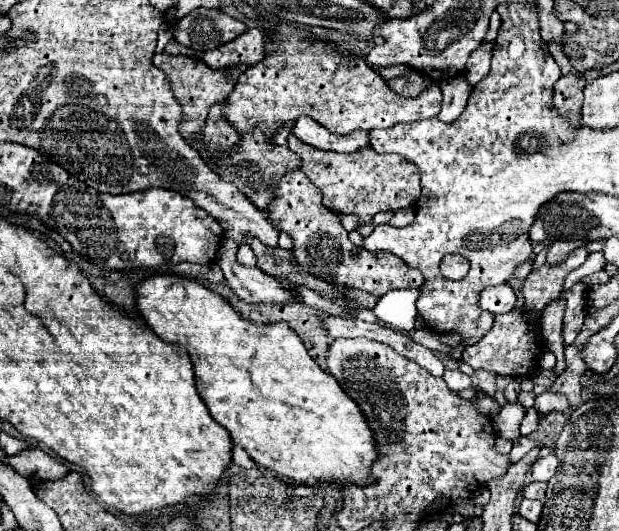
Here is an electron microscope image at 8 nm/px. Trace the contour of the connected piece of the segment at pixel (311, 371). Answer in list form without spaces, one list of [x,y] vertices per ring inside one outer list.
[[[155,275],[155,277],[149,277],[143,283],[139,283],[137,285],[137,307],[139,307],[139,313],[145,317],[147,325],[163,341],[167,341],[171,345],[177,345],[177,347],[181,347],[181,349],[185,349],[189,353],[191,363],[193,363],[193,371],[195,371],[197,391],[201,393],[201,399],[207,405],[211,417],[229,431],[233,443],[237,447],[243,447],[257,465],[265,467],[269,473],[273,473],[277,477],[279,475],[289,477],[295,483],[307,483],[311,477],[317,479],[317,481],[333,479],[335,483],[345,483],[345,481],[353,481],[355,485],[365,485],[367,483],[367,479],[371,477],[371,465],[379,459],[373,429],[369,429],[367,419],[363,417],[363,411],[355,405],[355,401],[351,401],[351,397],[347,397],[347,393],[343,393],[343,387],[335,381],[335,377],[331,377],[331,373],[323,371],[315,363],[315,359],[307,353],[303,341],[297,337],[297,333],[285,321],[271,323],[271,325],[255,325],[251,321],[245,321],[239,313],[235,313],[235,309],[229,305],[227,299],[223,299],[221,295],[205,289],[201,283],[197,283],[193,279],[187,279],[187,277],[179,277],[179,275]]]

